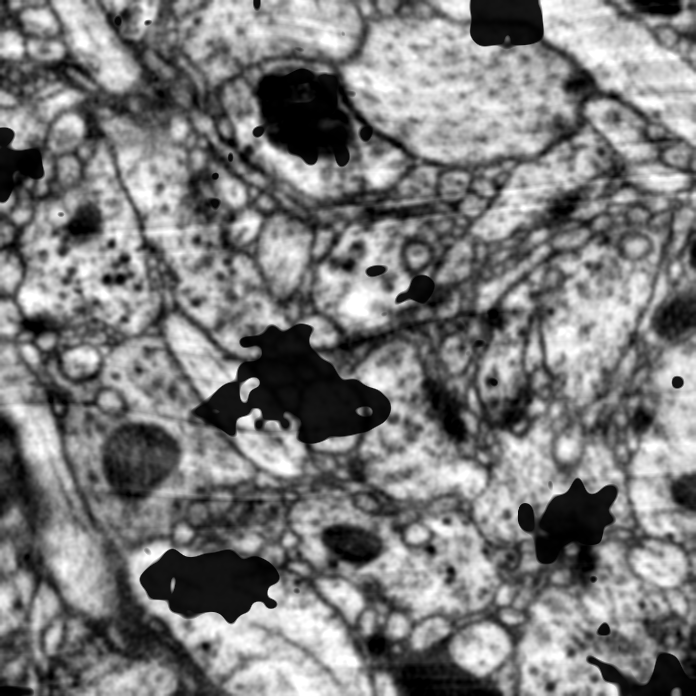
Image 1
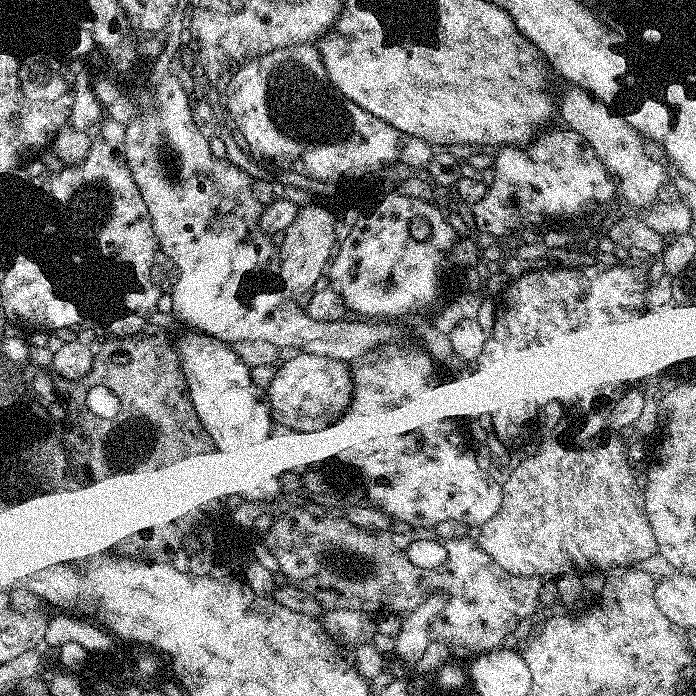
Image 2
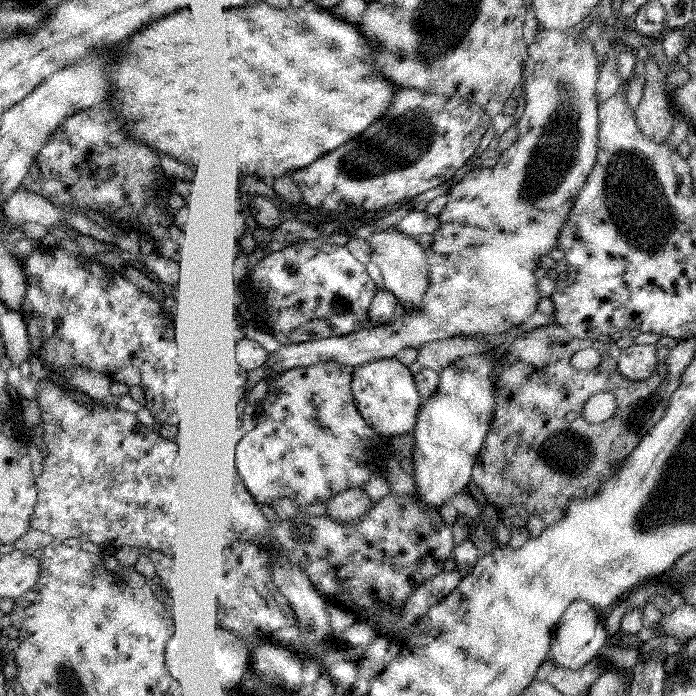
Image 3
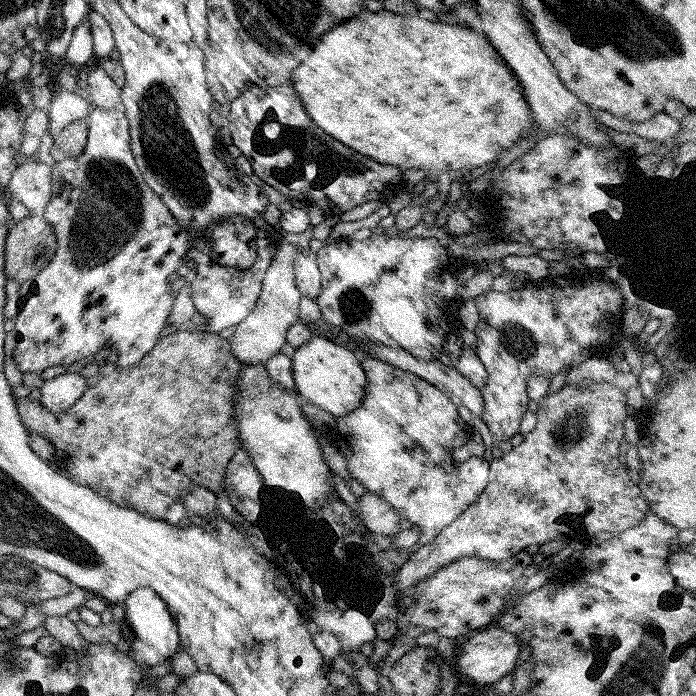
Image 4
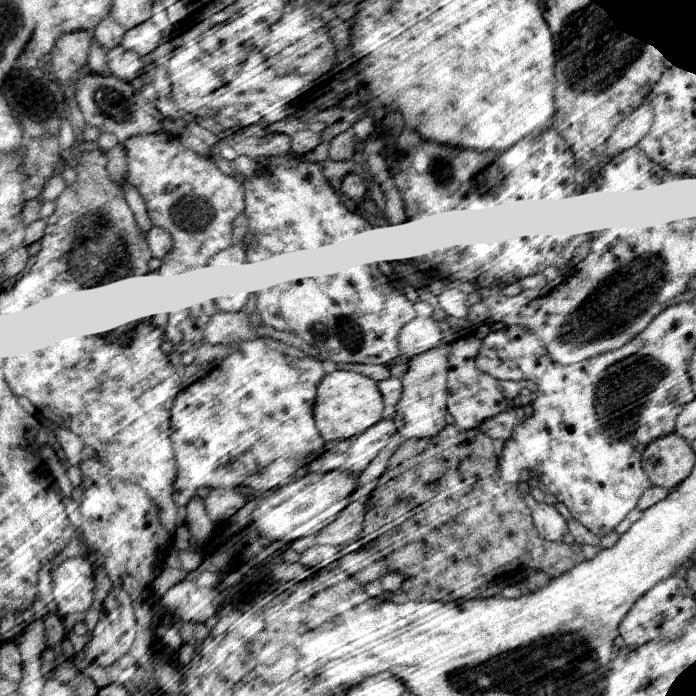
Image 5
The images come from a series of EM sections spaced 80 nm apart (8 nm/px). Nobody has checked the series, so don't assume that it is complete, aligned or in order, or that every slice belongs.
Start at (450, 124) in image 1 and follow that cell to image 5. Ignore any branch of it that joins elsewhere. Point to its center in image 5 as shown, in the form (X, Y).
(472, 51)

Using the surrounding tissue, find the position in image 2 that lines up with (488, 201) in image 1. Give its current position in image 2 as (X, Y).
(480, 190)

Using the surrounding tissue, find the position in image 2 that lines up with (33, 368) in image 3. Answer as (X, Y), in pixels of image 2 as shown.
(637, 389)

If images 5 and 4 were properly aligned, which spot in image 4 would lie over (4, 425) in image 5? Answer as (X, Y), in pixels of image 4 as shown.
(616, 559)

